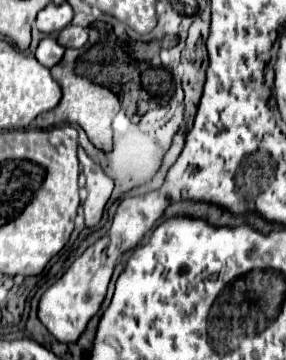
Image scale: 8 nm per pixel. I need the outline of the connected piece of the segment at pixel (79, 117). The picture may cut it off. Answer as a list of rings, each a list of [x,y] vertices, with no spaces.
[[[91,28],[88,42],[86,46],[82,48],[82,51],[66,50],[64,58],[52,68],[52,76],[54,76],[54,80],[56,80],[56,82],[60,84],[60,88],[62,88],[62,100],[60,100],[60,104],[58,104],[54,110],[50,110],[50,112],[46,112],[46,114],[40,114],[40,116],[36,118],[36,126],[38,126],[38,128],[50,128],[50,126],[56,126],[56,124],[80,124],[80,126],[84,128],[84,132],[88,134],[90,142],[92,142],[96,148],[108,152],[108,150],[112,150],[112,120],[114,120],[114,116],[116,116],[118,110],[120,110],[118,96],[116,96],[114,92],[110,92],[108,88],[104,88],[104,86],[92,84],[90,80],[86,80],[86,78],[82,78],[82,76],[76,76],[76,72],[74,72],[74,62],[76,62],[82,53],[88,50],[97,39],[97,30]]]

